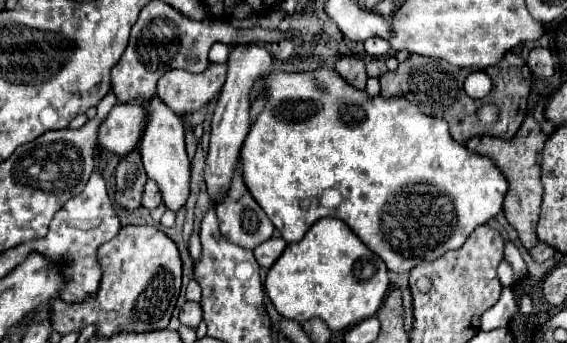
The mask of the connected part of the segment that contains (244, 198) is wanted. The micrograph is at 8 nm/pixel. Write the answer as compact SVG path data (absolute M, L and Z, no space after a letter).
M236 167L236 175L226 199L216 205L216 215L224 239L244 249L254 249L256 245L268 241L274 233L272 221L248 193L240 167Z

